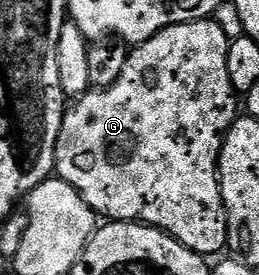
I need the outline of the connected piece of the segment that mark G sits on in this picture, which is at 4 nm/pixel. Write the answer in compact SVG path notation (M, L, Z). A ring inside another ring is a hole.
M200 18L197 22L174 24L158 32L150 40L139 43L129 53L126 68L122 68L122 76L118 76L113 86L109 86L107 90L93 89L83 98L71 103L58 136L55 173L79 192L82 200L86 200L91 210L95 210L97 215L105 219L154 226L169 234L171 238L177 238L183 246L190 248L195 254L211 256L218 253L220 249L223 251L228 244L228 213L220 191L220 149L224 147L225 134L238 117L236 111L238 95L230 84L230 72L226 69L229 41L226 32L222 32L220 25L212 18Z

